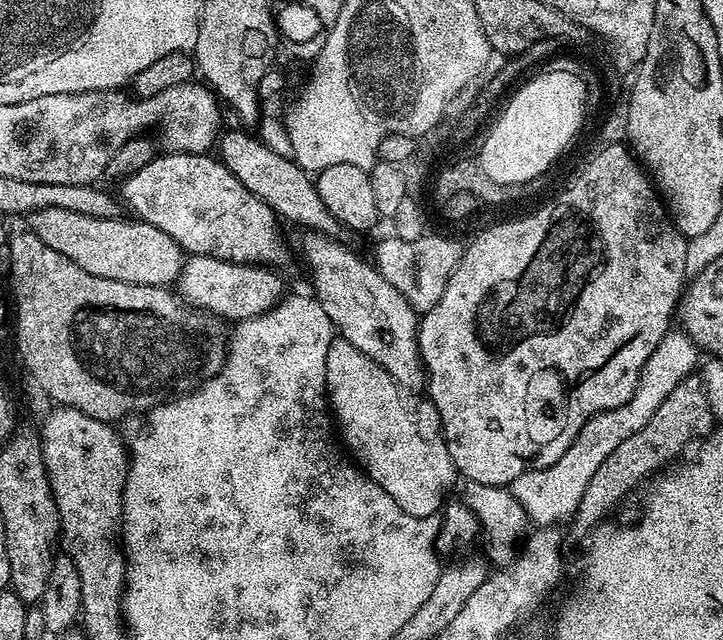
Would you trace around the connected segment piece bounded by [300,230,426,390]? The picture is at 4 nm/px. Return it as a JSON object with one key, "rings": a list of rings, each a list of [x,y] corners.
{"rings":[[[311,230],[305,231],[303,235],[300,240],[300,256],[304,259],[309,274],[312,275],[311,291],[322,306],[322,310],[330,314],[333,329],[343,340],[358,346],[358,350],[362,350],[366,358],[378,362],[378,366],[382,366],[382,370],[386,370],[386,374],[390,374],[390,378],[394,378],[394,382],[399,384],[401,389],[423,389],[426,384],[426,373],[418,346],[420,321],[410,302],[406,302],[406,298],[402,298],[402,294],[398,294],[398,290],[394,290],[394,286],[390,286],[390,282],[386,282],[386,278],[382,278],[380,271],[369,261],[367,264],[358,253],[351,252],[344,244],[339,244],[341,242],[339,239]]]}

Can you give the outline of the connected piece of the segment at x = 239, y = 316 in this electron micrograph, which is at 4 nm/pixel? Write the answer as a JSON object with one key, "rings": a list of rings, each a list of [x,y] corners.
{"rings":[[[189,255],[180,271],[178,294],[195,308],[213,312],[225,322],[239,322],[262,314],[285,295],[284,280],[277,269],[262,264],[226,262],[213,256]]]}

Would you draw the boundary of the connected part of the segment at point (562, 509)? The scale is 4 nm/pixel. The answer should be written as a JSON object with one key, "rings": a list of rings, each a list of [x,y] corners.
{"rings":[[[669,330],[662,342],[658,342],[654,354],[650,354],[630,402],[590,417],[586,426],[582,426],[578,438],[574,438],[570,450],[566,450],[566,454],[562,454],[562,458],[558,458],[558,462],[554,462],[549,468],[531,468],[514,478],[510,485],[512,494],[525,508],[529,521],[536,528],[551,528],[564,522],[560,520],[567,516],[569,519],[575,515],[578,502],[582,502],[582,494],[586,494],[586,485],[590,478],[594,478],[598,466],[602,466],[608,455],[622,442],[626,442],[630,434],[638,434],[638,430],[642,430],[642,426],[650,422],[654,410],[662,406],[662,401],[670,395],[674,386],[678,386],[678,382],[682,382],[682,378],[697,371],[696,356],[698,357],[696,343],[687,332]]]}

